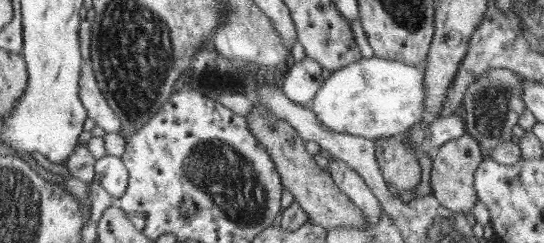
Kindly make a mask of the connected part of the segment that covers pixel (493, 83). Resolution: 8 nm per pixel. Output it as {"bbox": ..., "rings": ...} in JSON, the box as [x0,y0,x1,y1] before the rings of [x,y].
{"bbox":[462,68,528,156],"rings":[[[492,68],[468,85],[462,108],[465,132],[479,142],[485,156],[490,156],[497,146],[511,142],[512,128],[526,109],[521,99],[521,86],[528,80],[520,78],[520,75],[508,68]]]}

